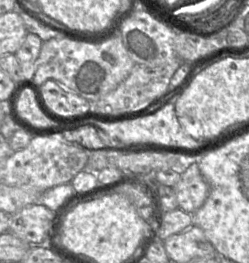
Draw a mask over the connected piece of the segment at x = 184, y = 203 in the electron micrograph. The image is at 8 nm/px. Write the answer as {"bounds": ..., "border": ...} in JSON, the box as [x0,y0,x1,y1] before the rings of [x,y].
{"bounds":[173,161,209,214],"border":[[[197,161],[190,162],[173,188],[178,207],[191,214],[203,205],[209,193],[209,185],[200,172]]]}

